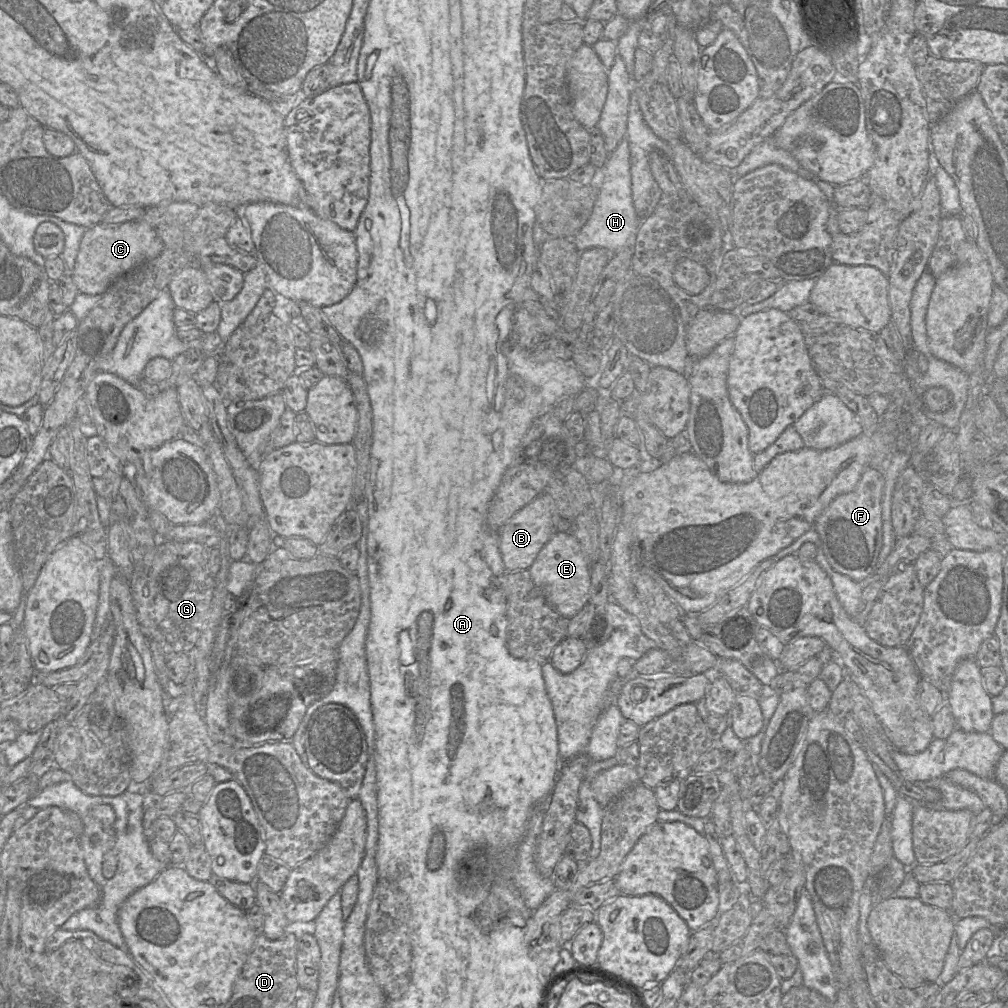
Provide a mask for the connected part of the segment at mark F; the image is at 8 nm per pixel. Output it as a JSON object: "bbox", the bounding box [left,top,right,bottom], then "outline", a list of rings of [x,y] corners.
{"bbox":[814,468,884,582],"outline":[[[866,468],[856,487],[836,497],[817,517],[814,529],[819,534],[822,549],[830,566],[838,573],[861,582],[873,576],[878,568],[879,555],[883,546],[882,498],[884,476],[874,468]]]}

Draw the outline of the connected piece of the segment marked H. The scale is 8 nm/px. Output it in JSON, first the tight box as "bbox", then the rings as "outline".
{"bbox":[573,138,642,253],"outline":[[[627,138],[610,153],[605,165],[597,169],[598,197],[588,221],[573,237],[573,243],[579,252],[600,247],[615,253],[634,240],[642,222],[632,200],[630,150]]]}

